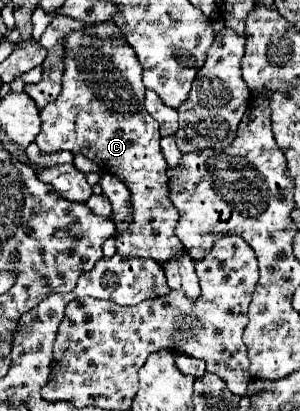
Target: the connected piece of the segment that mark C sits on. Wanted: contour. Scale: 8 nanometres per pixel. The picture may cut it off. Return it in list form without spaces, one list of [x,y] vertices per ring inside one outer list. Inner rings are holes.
[[[69,32],[65,36],[65,74],[63,84],[65,90],[57,96],[53,106],[45,106],[41,112],[41,132],[37,136],[37,144],[41,152],[59,152],[69,150],[73,154],[85,154],[93,160],[103,172],[111,172],[123,184],[127,184],[131,192],[131,224],[127,230],[115,234],[115,246],[119,256],[127,258],[153,258],[159,264],[171,260],[175,254],[183,250],[183,244],[175,236],[175,226],[179,220],[177,208],[169,200],[167,188],[167,162],[159,148],[159,124],[151,120],[151,114],[143,108],[145,86],[141,80],[141,64],[137,62],[133,50],[121,38],[115,40],[99,40],[89,32]]]

